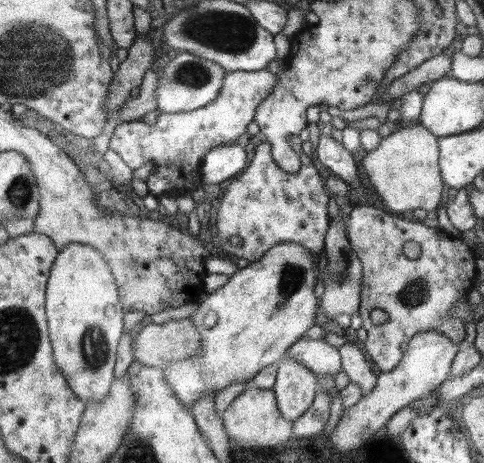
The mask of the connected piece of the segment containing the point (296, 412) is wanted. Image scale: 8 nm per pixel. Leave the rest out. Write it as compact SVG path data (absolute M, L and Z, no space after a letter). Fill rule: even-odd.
M287 355L277 364L274 387L276 407L280 416L294 422L313 404L318 389L315 375Z

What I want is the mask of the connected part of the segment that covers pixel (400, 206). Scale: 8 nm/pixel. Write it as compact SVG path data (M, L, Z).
M420 124L400 127L382 138L376 149L367 151L362 167L374 192L392 212L406 215L415 208L430 212L443 204L442 188L445 184L439 172L438 137Z

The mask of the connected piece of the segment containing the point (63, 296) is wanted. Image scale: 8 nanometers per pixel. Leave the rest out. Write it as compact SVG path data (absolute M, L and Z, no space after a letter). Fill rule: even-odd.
M70 243L62 248L55 258L47 280L45 308L52 357L69 388L84 403L88 400L95 402L103 400L107 397L113 382L117 348L124 330L122 320L125 314L120 302L118 286L114 282L114 276L104 256L92 246L78 243Z

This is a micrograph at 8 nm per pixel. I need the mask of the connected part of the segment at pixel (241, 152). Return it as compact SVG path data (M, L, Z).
M234 144L212 148L201 164L202 184L220 184L248 166L248 151Z

